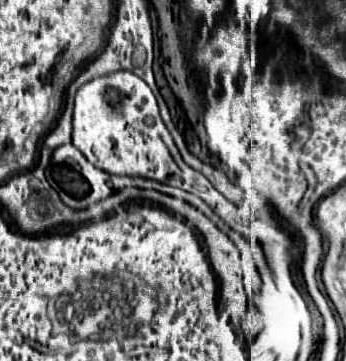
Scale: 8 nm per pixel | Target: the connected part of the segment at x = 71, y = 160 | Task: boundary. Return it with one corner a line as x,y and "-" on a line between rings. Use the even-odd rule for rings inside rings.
74,144
54,148
46,174
64,204
82,204
82,192
90,192
90,182
112,182
112,176
92,166

